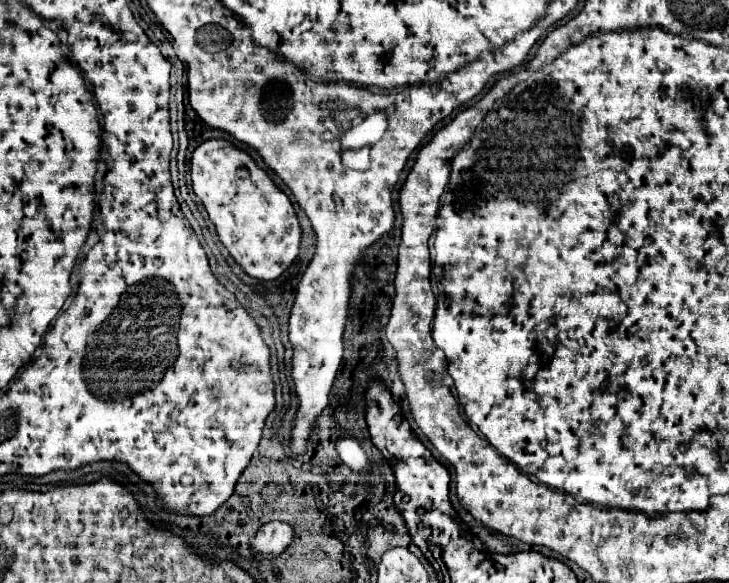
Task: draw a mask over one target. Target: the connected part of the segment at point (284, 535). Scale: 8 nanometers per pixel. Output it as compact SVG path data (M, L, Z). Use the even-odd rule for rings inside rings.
M267 522L257 530L251 542L251 552L255 556L279 556L289 548L291 540L293 528L287 522Z

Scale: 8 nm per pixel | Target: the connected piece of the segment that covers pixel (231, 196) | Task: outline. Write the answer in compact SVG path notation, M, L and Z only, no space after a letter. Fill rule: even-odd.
M227 140L203 142L191 158L195 196L203 202L221 244L233 260L257 280L275 280L299 254L301 226L293 204L249 154Z

